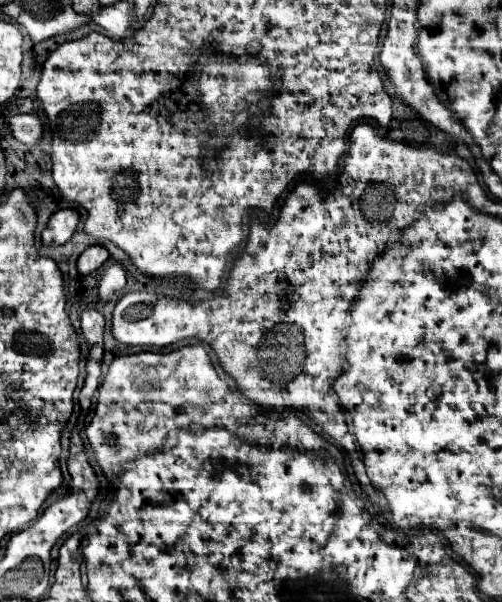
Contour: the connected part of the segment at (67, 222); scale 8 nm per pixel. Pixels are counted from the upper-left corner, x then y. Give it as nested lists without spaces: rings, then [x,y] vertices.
[[[61,209],[55,211],[47,223],[47,227],[41,233],[41,243],[43,247],[51,247],[51,245],[65,245],[75,227],[79,223],[79,213],[73,209]]]

